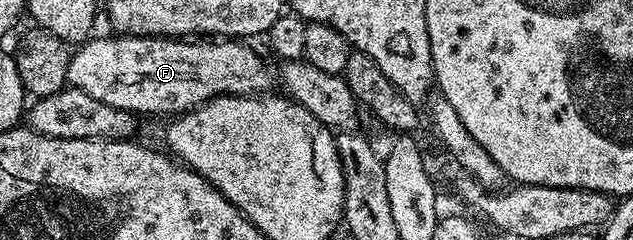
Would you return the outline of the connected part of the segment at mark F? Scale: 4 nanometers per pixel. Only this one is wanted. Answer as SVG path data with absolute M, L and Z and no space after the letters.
M109 34L110 36L102 36L91 38L73 49L70 61L68 62L68 78L66 79L69 87L76 90L84 90L84 94L89 94L91 98L97 98L99 102L108 102L108 106L116 106L120 110L128 110L135 114L143 114L147 112L150 116L166 116L173 117L175 114L190 112L193 108L199 108L204 102L208 102L217 96L252 96L262 94L267 91L266 88L270 84L270 68L249 48L249 43L239 42L234 38L222 38L217 42L187 42L182 38L167 38L164 36L124 36L121 34Z

